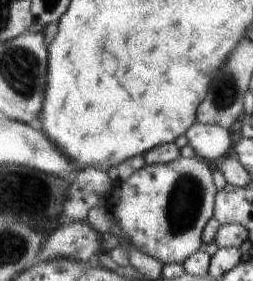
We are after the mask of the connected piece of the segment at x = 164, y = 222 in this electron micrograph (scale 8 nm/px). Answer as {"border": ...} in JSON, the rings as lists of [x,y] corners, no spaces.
{"border":[[[180,155],[168,164],[146,163],[129,179],[113,181],[106,207],[126,239],[139,251],[163,265],[181,265],[201,247],[204,227],[214,217],[217,192],[207,160],[197,155],[190,158]]]}

